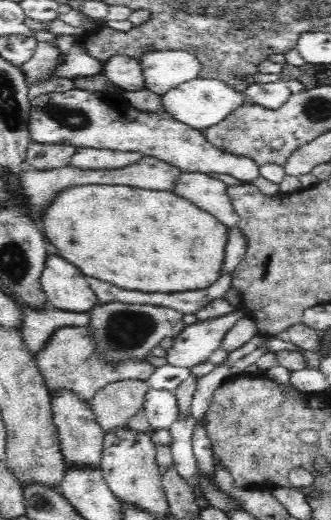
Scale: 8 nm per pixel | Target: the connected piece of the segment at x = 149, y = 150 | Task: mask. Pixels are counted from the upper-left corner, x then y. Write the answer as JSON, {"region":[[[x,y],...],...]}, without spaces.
{"region":[[[73,88],[68,92],[49,92],[49,94],[37,96],[32,98],[30,104],[30,139],[38,143],[65,143],[76,147],[141,152],[143,157],[149,156],[161,159],[181,169],[183,173],[209,174],[209,172],[217,172],[217,174],[229,174],[243,183],[251,183],[255,178],[260,178],[260,166],[251,157],[227,153],[213,143],[209,143],[203,131],[179,122],[166,111],[161,110],[159,114],[151,114],[133,109],[133,106],[130,106],[124,96],[109,91],[92,92]]]}

